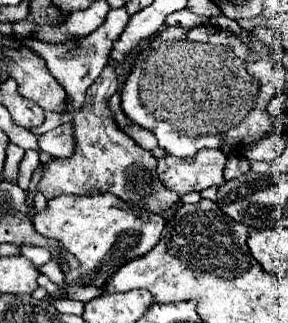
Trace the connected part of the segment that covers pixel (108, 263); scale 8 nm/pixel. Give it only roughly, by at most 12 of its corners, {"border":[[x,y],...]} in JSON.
{"border":[[112,194],[48,200],[34,228],[80,266],[64,298],[102,296],[148,254],[164,220]]}

